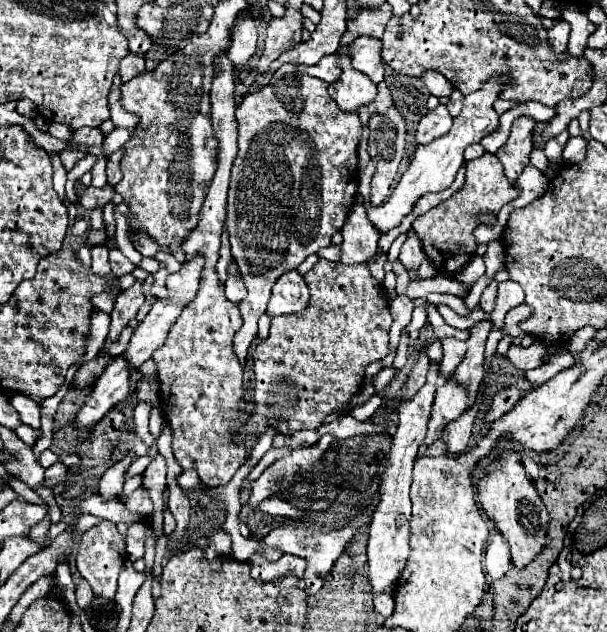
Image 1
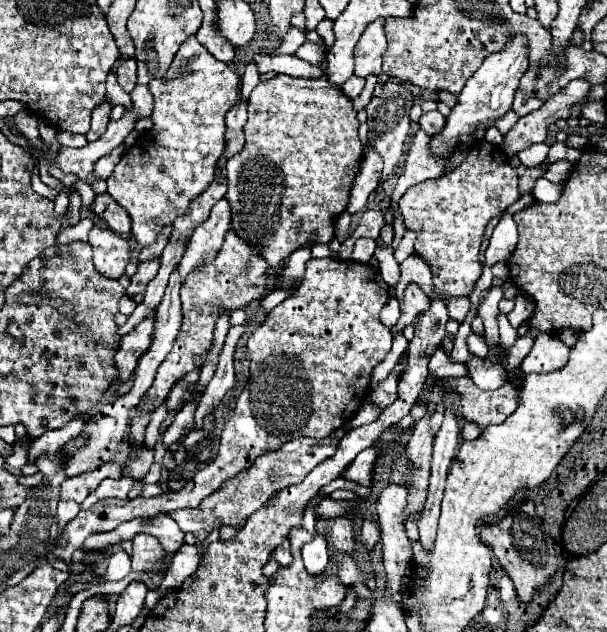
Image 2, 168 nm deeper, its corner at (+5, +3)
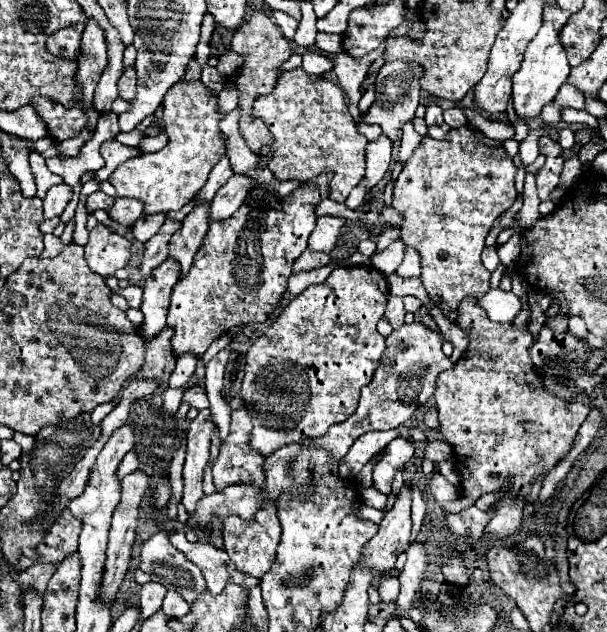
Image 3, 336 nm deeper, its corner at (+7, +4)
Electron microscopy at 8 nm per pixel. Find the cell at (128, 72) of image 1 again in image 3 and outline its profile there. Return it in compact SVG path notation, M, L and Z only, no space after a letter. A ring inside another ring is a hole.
M129 67L123 71L117 87L119 87L119 97L125 101L133 101L135 99L135 85L137 85L137 75L135 69Z

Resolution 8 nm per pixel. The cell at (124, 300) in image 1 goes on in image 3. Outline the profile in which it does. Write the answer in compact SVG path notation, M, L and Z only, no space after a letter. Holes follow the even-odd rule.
M165 219L163 227L157 231L157 235L153 235L147 243L145 243L145 255L143 255L143 263L141 263L141 275L149 277L151 271L161 265L167 259L167 241L171 241L171 233L175 233L175 229L179 229L181 221L175 219Z

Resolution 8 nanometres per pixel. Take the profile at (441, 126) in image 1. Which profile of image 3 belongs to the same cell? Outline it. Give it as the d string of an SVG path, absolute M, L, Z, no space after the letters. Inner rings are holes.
M429 105L427 107L427 115L425 115L427 127L431 125L441 125L443 123L443 109L439 105Z

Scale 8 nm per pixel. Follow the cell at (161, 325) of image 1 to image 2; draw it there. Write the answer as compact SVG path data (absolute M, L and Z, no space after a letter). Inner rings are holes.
M223 198L213 206L211 216L201 226L195 228L187 252L177 264L177 272L181 274L183 282L193 270L205 266L217 256L217 250L223 246L223 238L229 232L229 224L231 224L229 202Z

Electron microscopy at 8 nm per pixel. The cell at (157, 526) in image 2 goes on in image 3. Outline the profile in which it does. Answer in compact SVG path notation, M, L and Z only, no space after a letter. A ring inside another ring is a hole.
M171 531L169 541L173 543L175 549L179 549L183 555L187 555L189 561L193 561L201 571L205 581L209 583L211 593L223 593L227 581L235 581L237 585L243 585L247 591L259 585L257 577L251 577L235 567L235 563L227 557L225 551L215 549L213 545L207 543L189 543L185 539L185 533Z

